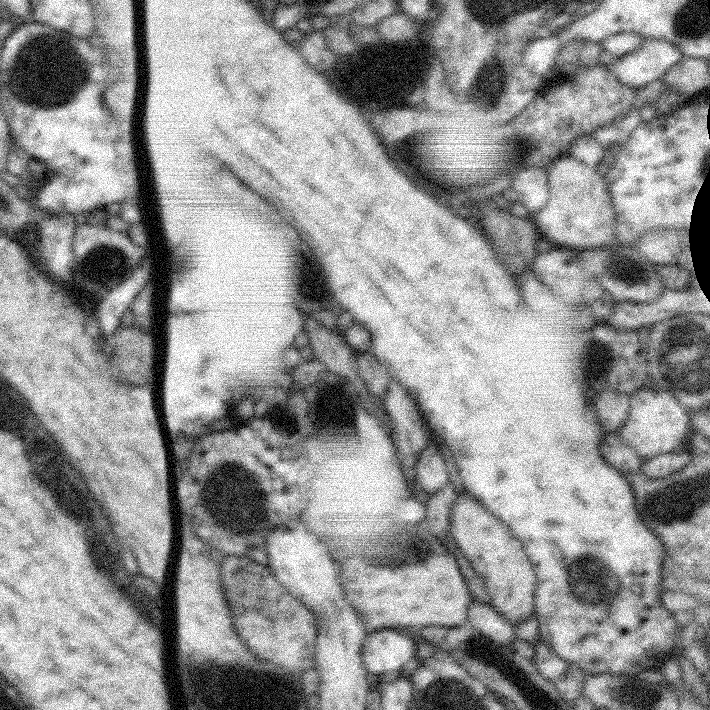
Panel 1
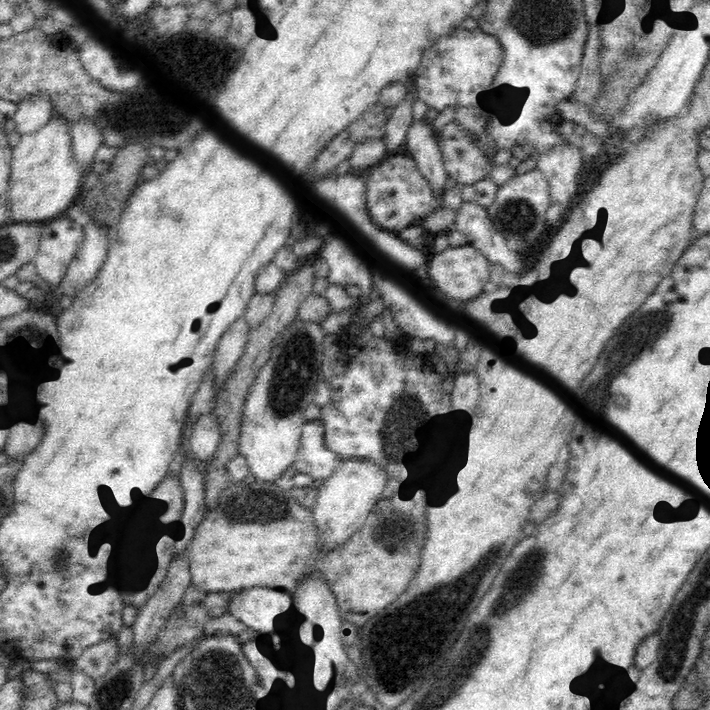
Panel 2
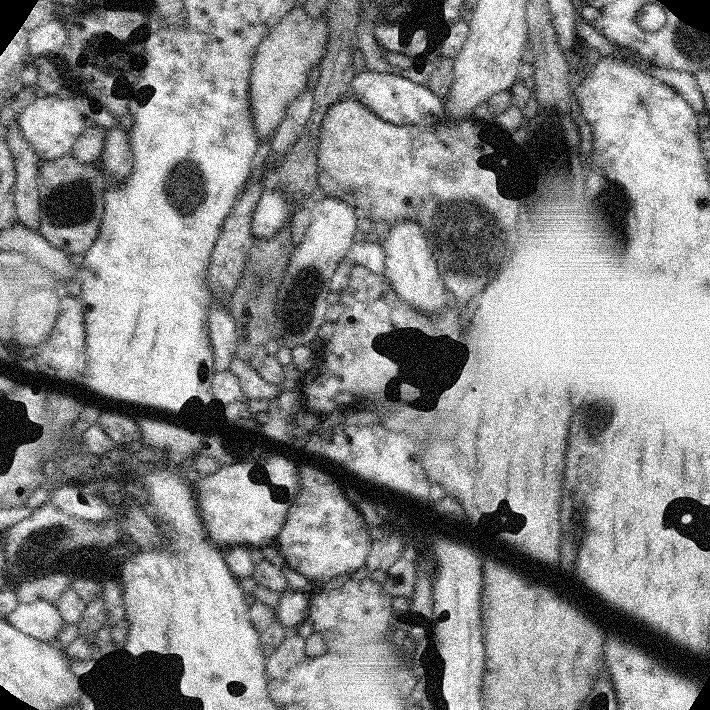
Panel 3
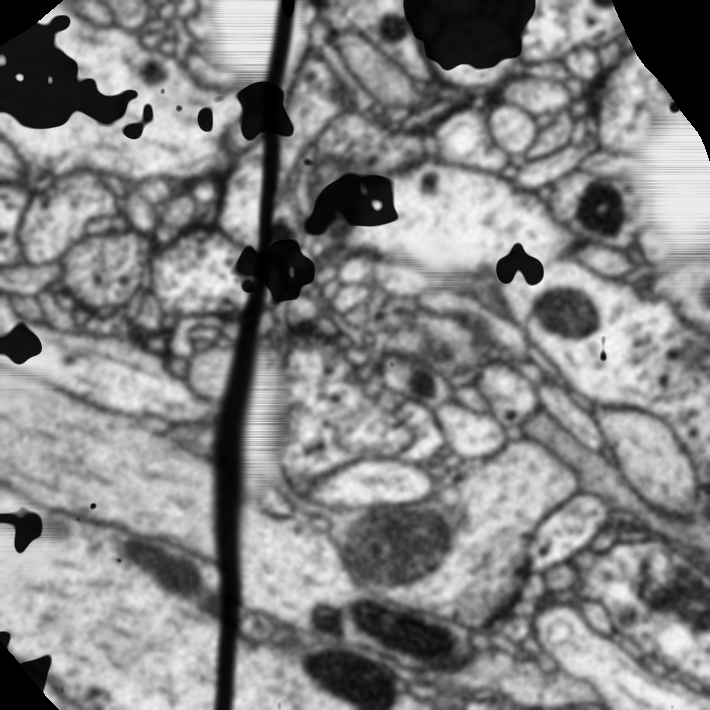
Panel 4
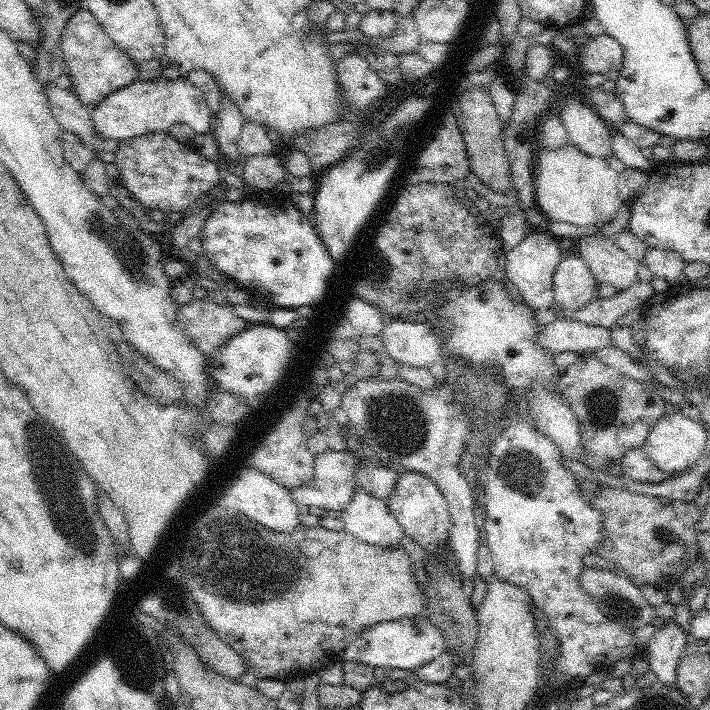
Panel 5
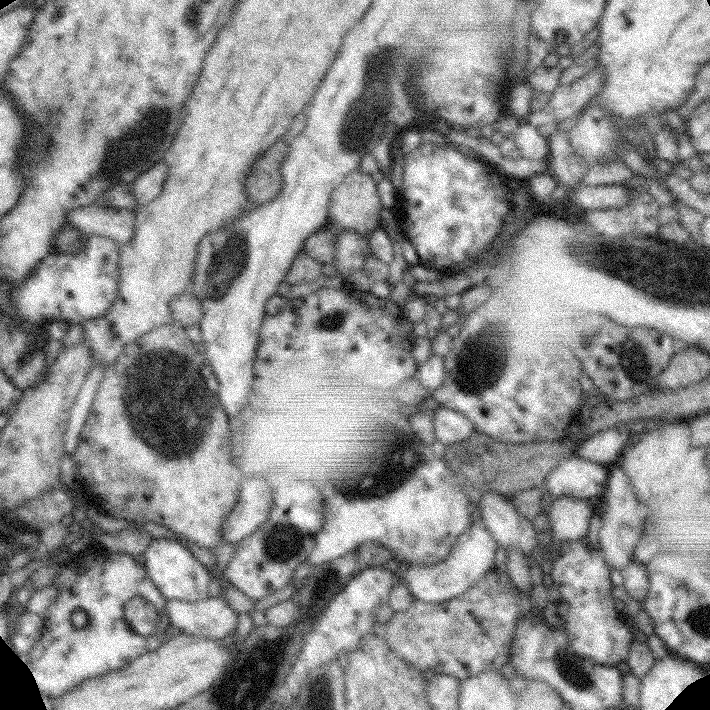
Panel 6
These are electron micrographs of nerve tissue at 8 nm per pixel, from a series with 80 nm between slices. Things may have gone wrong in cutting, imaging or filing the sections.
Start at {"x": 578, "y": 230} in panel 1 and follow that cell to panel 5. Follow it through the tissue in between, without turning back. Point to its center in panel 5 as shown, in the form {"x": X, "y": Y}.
{"x": 571, "y": 187}

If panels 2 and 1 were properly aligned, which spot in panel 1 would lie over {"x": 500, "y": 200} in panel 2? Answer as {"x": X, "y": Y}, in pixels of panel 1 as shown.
{"x": 123, "y": 243}

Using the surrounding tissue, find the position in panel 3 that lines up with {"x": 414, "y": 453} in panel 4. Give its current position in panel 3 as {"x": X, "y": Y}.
{"x": 373, "y": 264}

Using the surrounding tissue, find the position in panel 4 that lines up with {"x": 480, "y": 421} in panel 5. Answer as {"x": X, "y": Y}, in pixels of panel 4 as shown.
{"x": 501, "y": 295}

